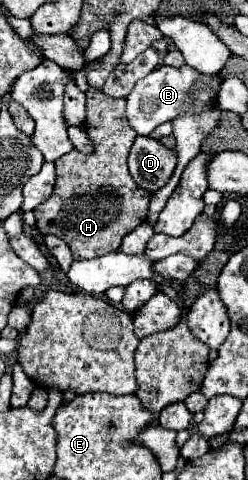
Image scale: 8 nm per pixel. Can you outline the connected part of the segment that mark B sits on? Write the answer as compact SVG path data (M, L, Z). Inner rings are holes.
M160 65L148 77L140 79L132 93L126 99L126 117L130 127L138 135L150 135L158 125L172 121L184 113L202 113L214 101L214 89L208 83L200 85L200 73L190 65L182 65L180 69L170 65Z

